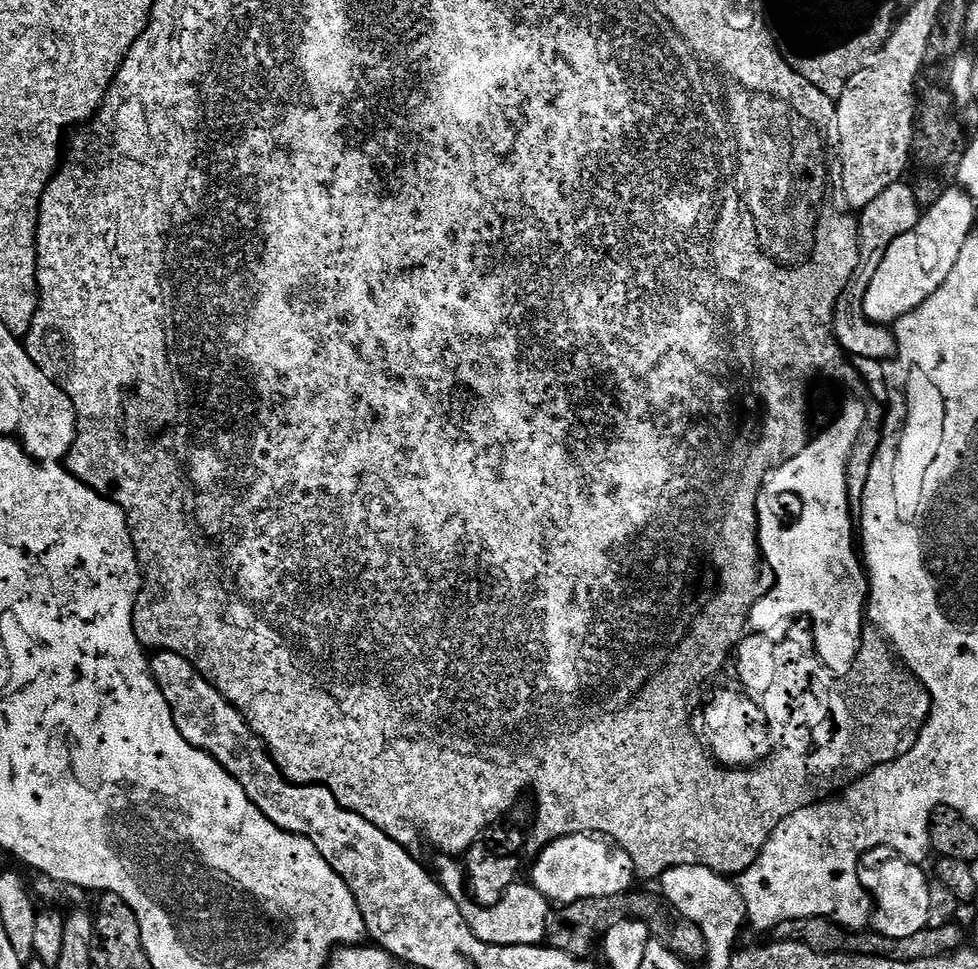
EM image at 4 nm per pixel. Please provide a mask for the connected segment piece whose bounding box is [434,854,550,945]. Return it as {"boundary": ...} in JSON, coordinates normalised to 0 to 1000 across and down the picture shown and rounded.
{"boundary":[[[454,881],[449,884],[451,888],[444,895],[444,903],[450,912],[456,918],[456,923],[460,923],[460,927],[464,927],[469,931],[470,942],[474,945],[474,950],[481,956],[483,963],[489,968],[493,968],[493,972],[498,974],[550,974],[557,973],[559,964],[559,951],[562,946],[562,930],[548,916],[544,915],[540,910],[529,910],[521,913],[515,921],[513,928],[505,935],[493,937],[487,932],[486,928],[476,925],[476,900],[472,895],[469,886],[463,885],[461,882]]]}

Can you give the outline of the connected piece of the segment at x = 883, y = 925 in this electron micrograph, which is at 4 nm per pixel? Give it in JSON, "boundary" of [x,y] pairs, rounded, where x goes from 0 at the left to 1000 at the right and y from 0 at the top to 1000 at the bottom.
{"boundary":[[[892,875],[879,884],[879,911],[888,920],[894,934],[891,961],[906,968],[930,968],[951,954],[951,904],[940,891],[919,883],[912,875]]]}

